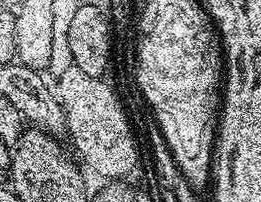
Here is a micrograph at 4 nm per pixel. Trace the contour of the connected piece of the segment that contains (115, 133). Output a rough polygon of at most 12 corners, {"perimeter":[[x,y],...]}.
{"perimeter":[[105,78],[56,81],[73,150],[102,181],[130,177],[138,143]]}

